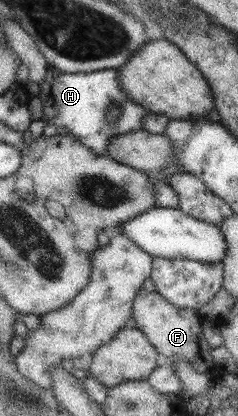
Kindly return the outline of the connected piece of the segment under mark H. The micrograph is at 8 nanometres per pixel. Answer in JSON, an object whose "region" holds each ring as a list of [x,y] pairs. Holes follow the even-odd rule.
{"region":[[[48,66],[44,79],[34,89],[42,103],[42,118],[46,125],[68,129],[70,134],[97,156],[107,156],[109,139],[118,134],[138,131],[141,121],[148,113],[140,104],[135,104],[126,92],[121,90],[116,69],[102,69],[90,72],[60,72]],[[114,104],[121,109],[116,123],[107,122],[107,108]]]}

